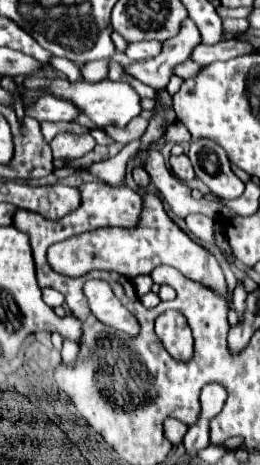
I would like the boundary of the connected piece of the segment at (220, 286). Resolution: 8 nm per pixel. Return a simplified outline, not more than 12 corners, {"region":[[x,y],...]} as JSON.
{"region":[[144,193],[134,227],[104,227],[48,249],[68,277],[126,279],[170,265],[230,303],[216,257]]}

